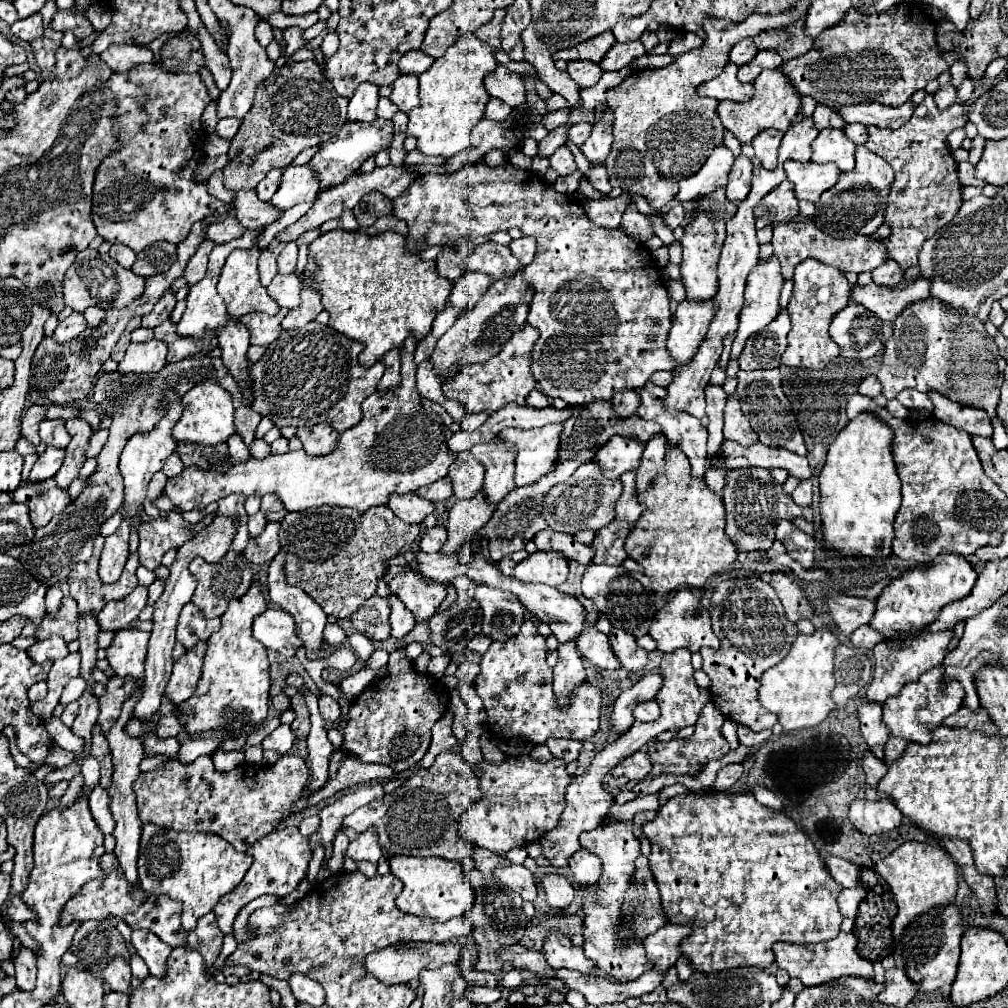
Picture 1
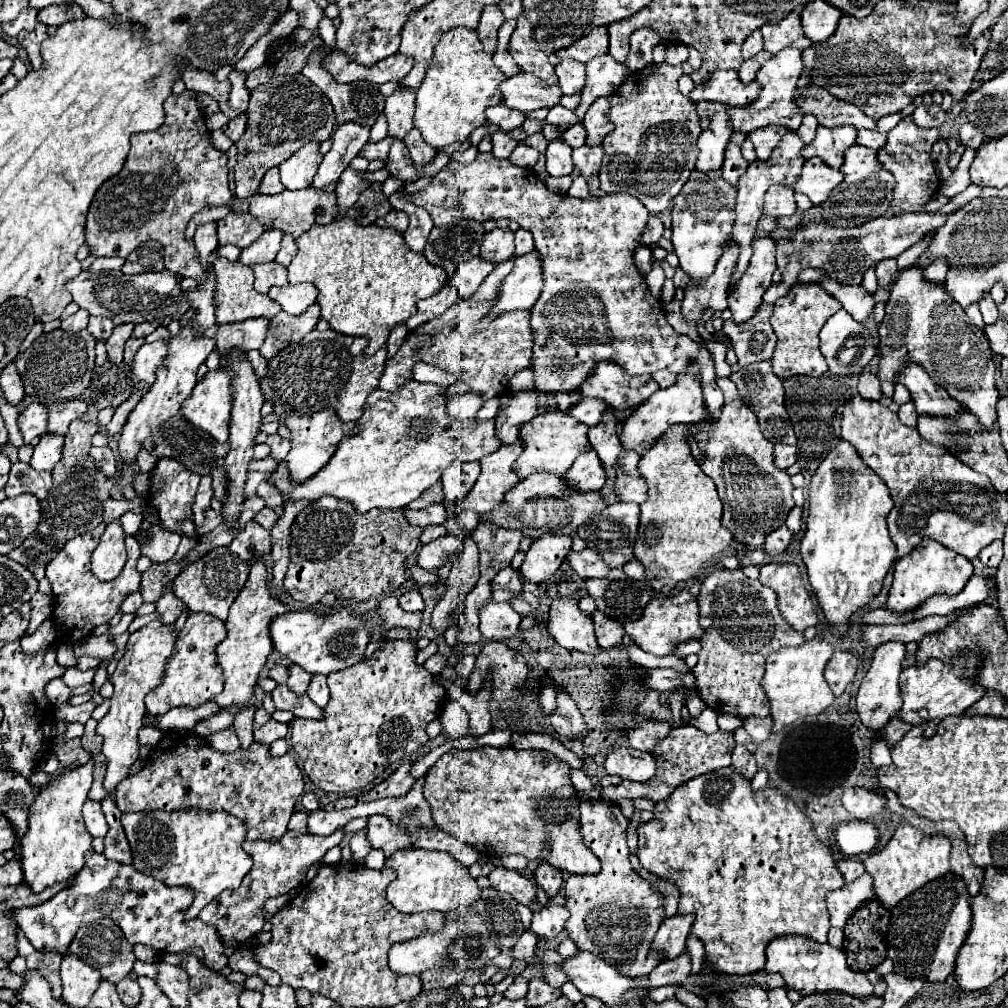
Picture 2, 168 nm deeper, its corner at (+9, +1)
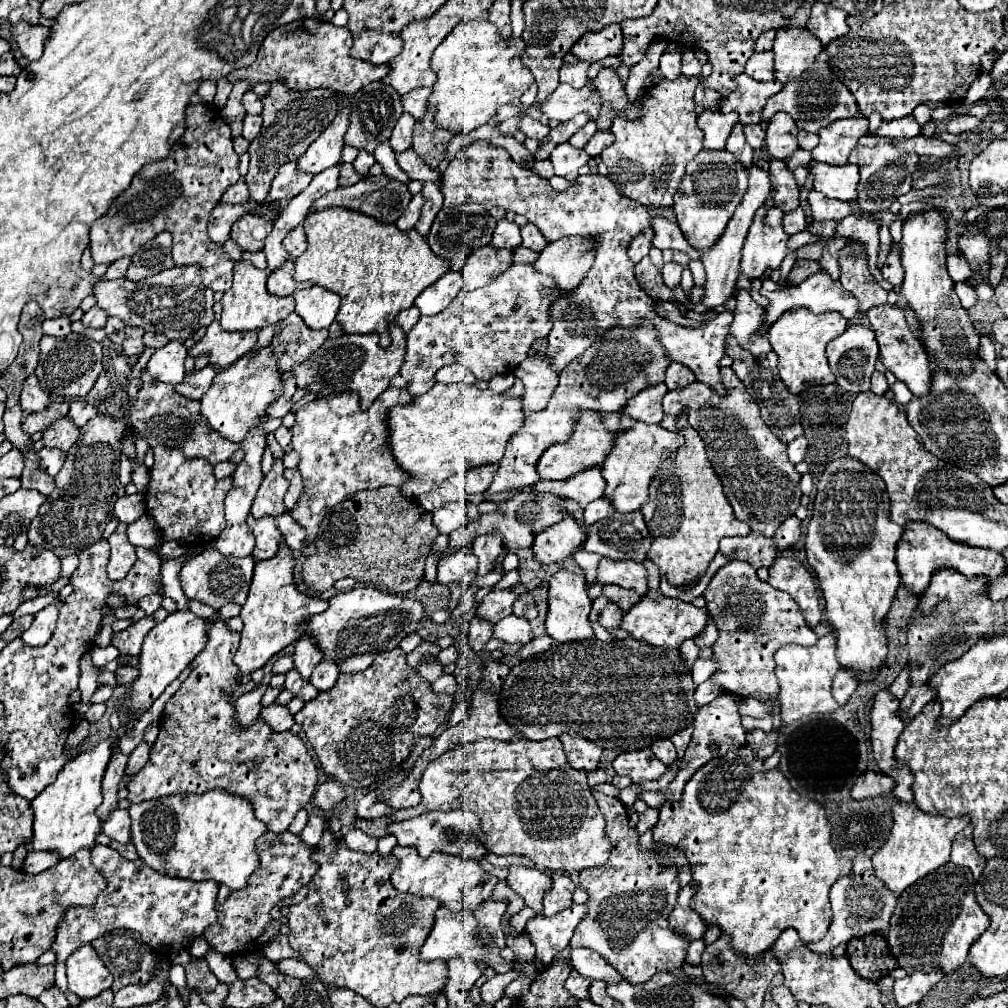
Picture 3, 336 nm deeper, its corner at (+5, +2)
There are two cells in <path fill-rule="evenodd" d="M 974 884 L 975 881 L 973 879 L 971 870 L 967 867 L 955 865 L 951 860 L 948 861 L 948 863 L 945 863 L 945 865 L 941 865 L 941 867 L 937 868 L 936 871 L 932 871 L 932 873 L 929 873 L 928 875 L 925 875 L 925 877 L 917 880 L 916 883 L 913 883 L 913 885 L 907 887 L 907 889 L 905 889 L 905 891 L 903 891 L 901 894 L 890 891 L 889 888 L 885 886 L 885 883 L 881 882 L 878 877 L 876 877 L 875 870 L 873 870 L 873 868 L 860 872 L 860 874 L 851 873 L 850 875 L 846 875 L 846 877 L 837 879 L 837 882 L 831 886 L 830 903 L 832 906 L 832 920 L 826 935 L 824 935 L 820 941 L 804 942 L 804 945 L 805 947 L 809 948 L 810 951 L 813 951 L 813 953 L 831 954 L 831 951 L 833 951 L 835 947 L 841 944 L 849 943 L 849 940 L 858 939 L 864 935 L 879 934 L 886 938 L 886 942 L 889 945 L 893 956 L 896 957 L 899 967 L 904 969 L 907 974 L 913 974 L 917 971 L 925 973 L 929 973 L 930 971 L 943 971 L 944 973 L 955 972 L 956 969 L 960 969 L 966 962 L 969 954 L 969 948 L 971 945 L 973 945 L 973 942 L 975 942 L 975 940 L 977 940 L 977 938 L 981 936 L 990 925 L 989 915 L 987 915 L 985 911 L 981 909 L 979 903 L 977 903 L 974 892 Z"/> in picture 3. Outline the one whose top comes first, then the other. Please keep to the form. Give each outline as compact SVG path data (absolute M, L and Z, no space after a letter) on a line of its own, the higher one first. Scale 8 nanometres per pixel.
M950 860L899 894L897 906L895 906L890 919L888 936L885 938L893 956L897 959L899 967L904 969L907 974L913 974L917 971L951 973L960 969L966 962L969 948L990 925L989 915L977 903L974 884L971 870L967 867L955 865Z
M873 868L860 872L860 874L851 873L846 877L837 879L837 882L831 886L830 903L832 906L832 920L826 935L817 942L804 942L805 947L817 954L831 954L835 947L849 943L849 940L858 939L864 935L879 934L884 937L888 936L890 929L890 919L897 906L899 894L890 891L875 875Z

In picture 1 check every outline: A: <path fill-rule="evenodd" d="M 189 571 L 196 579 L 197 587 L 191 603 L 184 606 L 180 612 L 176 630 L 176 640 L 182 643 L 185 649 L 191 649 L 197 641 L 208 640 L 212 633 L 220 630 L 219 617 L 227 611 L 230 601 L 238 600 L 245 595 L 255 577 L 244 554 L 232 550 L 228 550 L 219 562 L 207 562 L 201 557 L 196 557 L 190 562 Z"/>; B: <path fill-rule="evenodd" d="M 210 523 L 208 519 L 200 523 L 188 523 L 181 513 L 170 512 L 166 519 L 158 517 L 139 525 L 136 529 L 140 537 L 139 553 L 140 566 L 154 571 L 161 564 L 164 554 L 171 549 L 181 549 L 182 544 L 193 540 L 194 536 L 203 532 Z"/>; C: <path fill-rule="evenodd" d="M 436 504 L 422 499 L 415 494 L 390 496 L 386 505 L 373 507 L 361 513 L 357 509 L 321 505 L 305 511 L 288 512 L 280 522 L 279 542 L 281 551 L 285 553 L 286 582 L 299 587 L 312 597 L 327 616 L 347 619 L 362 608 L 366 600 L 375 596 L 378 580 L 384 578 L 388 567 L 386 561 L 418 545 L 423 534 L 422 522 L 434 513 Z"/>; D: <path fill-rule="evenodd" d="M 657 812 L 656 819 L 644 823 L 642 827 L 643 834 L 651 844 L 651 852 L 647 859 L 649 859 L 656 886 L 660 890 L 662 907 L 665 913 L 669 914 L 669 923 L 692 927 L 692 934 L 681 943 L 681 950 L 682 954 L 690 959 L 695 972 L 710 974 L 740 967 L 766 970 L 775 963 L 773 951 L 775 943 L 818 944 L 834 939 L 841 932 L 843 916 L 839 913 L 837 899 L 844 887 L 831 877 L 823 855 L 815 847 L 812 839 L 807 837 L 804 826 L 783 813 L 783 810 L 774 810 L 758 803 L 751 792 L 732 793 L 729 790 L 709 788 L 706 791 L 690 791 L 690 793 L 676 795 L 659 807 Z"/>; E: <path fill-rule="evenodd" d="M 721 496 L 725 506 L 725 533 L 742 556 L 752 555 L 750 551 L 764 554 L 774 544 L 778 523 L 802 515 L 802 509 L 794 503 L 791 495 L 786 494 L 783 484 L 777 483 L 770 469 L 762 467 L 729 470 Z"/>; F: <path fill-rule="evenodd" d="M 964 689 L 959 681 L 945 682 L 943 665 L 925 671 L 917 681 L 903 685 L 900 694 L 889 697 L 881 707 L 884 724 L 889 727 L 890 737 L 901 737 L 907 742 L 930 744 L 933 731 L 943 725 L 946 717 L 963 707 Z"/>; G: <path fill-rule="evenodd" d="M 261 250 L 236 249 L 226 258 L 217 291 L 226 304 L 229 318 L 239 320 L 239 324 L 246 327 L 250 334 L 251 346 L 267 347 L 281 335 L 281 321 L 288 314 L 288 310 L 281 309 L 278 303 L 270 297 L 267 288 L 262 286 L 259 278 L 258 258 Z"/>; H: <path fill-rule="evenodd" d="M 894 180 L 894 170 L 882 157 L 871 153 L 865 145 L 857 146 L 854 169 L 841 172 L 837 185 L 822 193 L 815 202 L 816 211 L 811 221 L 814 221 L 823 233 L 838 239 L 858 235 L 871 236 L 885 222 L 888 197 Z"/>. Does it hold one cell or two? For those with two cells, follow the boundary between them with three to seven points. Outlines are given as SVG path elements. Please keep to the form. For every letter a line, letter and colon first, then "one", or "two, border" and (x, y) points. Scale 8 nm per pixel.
A: two, border (191, 603), (198, 606), (210, 618), (218, 618)
B: one
C: two, border (388, 504), (387, 506), (405, 522), (420, 524)
D: one
E: one
F: one
G: two, border (280, 308), (275, 314), (261, 311), (249, 312), (239, 320)
H: one

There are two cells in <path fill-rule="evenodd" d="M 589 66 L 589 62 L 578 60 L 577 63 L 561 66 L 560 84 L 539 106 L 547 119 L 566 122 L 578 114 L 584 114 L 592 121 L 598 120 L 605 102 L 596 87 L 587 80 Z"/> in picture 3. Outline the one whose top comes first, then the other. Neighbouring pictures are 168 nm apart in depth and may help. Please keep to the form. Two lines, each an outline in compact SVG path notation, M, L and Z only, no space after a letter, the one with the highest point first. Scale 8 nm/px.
M578 61L577 63L563 64L559 71L560 83L568 83L570 87L581 89L585 84L588 84L587 71L590 63Z
M560 83L539 108L549 120L566 122L578 114L584 114L590 120L597 121L604 105L600 92L591 83L585 84L581 89Z

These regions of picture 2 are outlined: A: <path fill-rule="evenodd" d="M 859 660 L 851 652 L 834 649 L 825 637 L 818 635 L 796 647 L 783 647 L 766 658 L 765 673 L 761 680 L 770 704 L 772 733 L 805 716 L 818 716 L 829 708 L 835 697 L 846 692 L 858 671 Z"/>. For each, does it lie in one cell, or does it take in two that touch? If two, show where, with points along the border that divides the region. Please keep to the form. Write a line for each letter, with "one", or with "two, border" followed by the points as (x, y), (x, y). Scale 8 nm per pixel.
A: two, border (834, 649), (824, 666), (823, 676), (828, 688), (835, 696)

